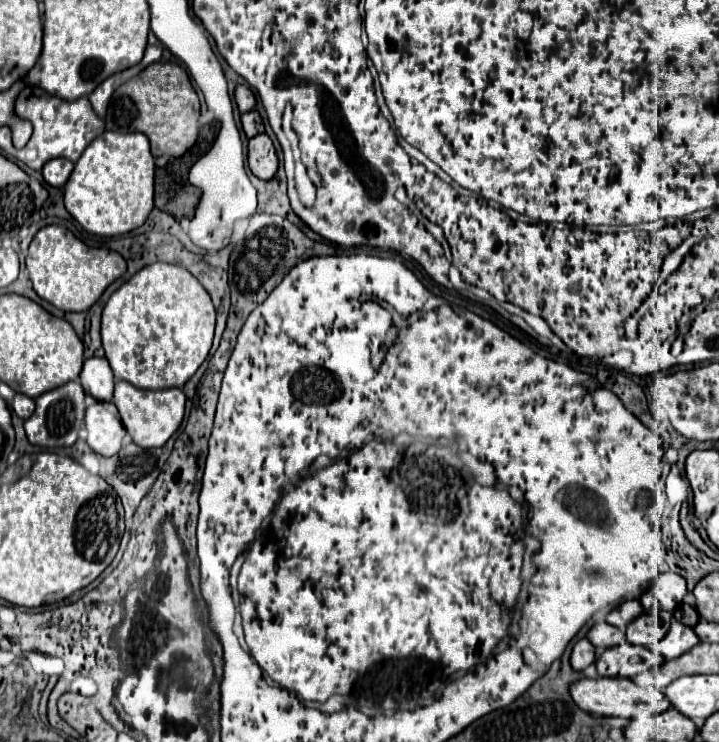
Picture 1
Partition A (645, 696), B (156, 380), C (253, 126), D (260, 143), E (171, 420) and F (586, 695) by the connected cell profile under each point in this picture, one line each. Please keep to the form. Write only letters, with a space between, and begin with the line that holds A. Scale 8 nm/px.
A F
B
C
D
E

